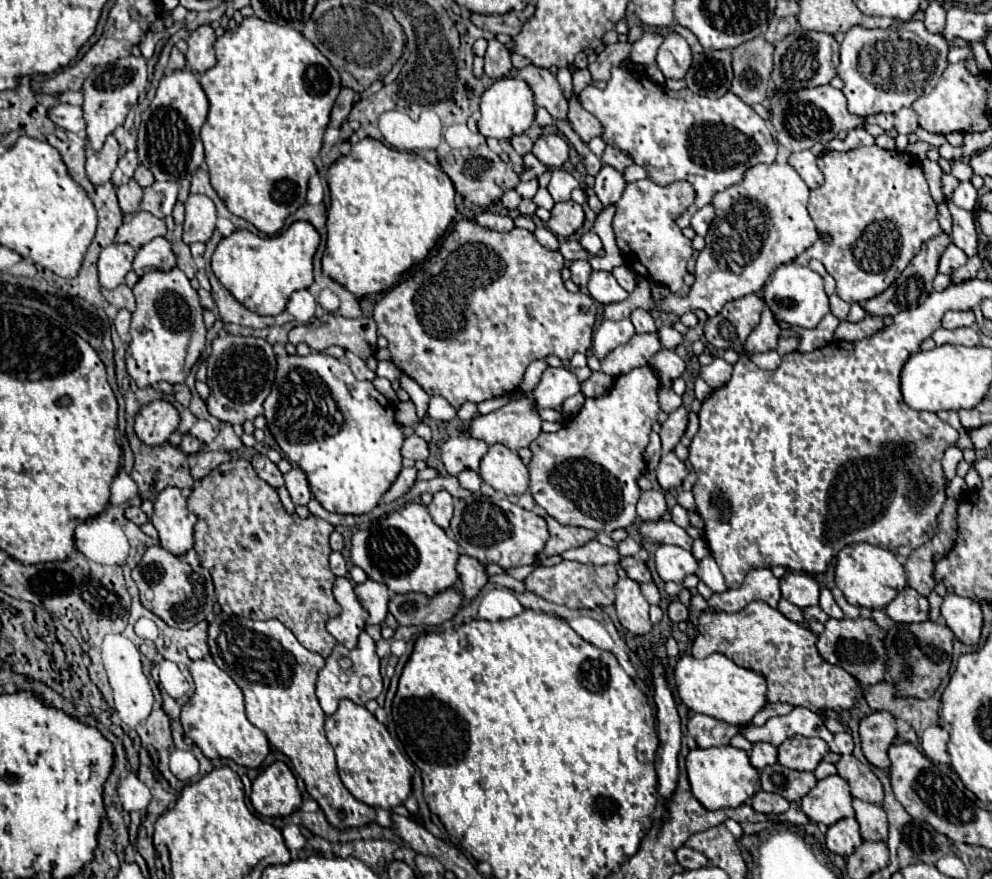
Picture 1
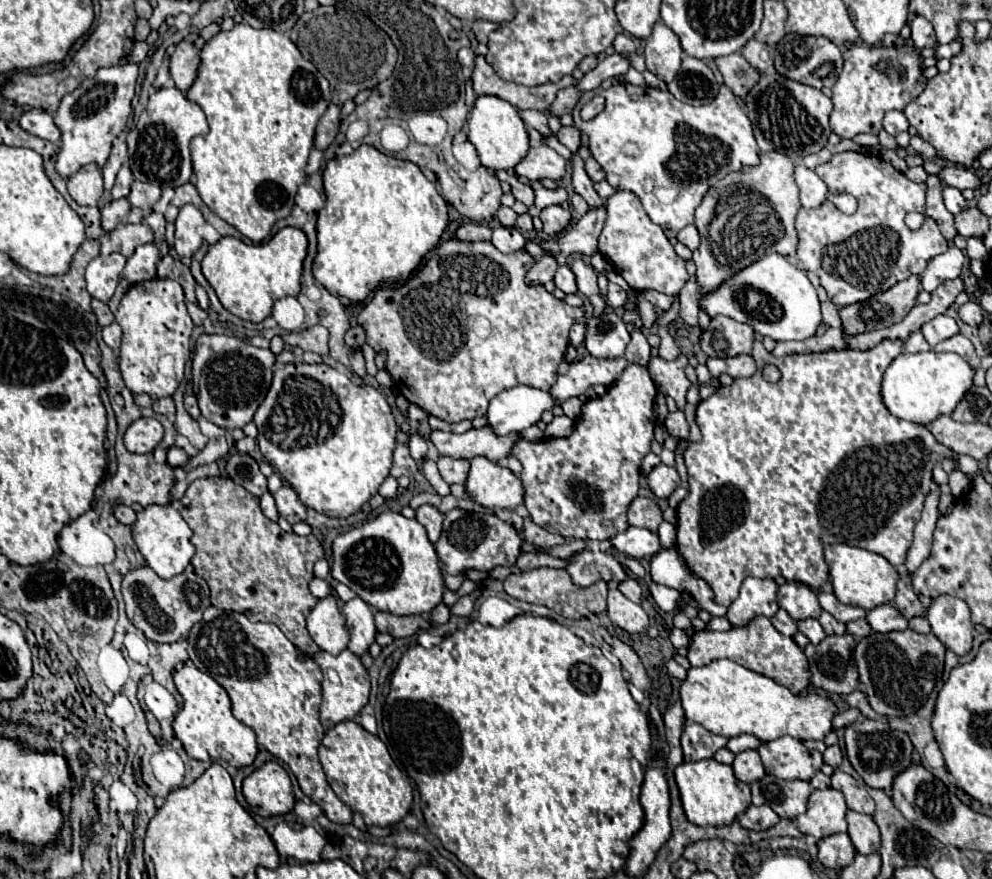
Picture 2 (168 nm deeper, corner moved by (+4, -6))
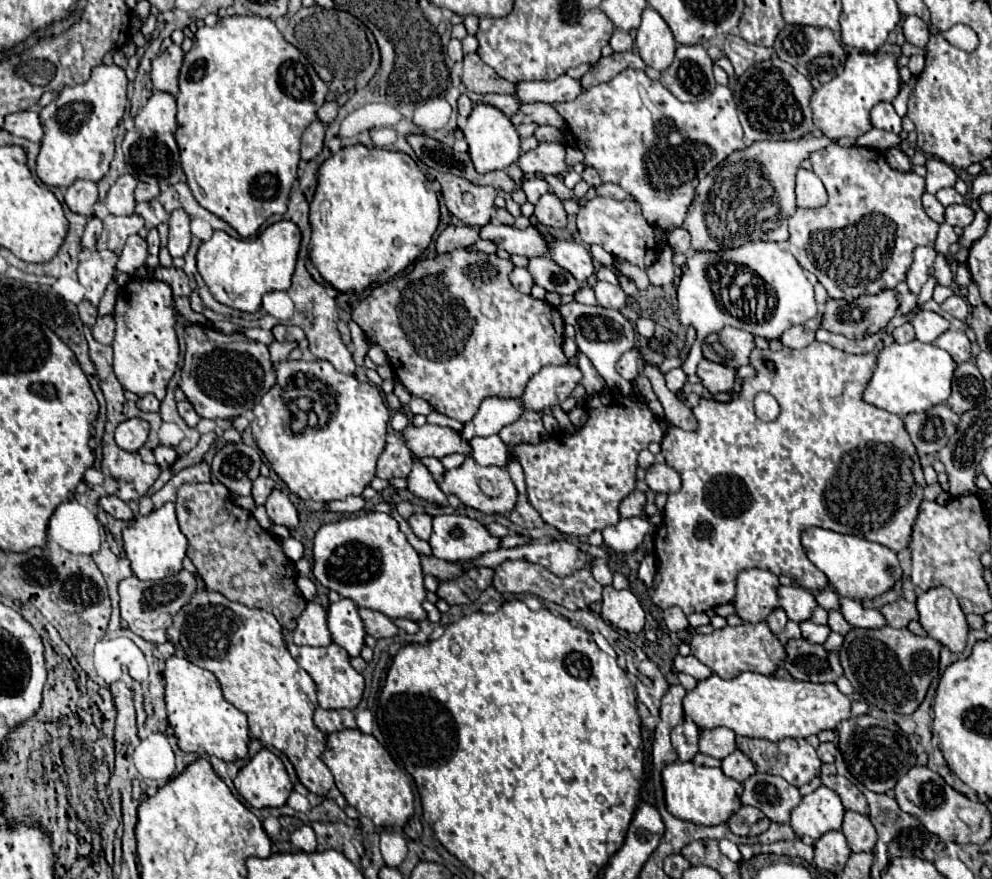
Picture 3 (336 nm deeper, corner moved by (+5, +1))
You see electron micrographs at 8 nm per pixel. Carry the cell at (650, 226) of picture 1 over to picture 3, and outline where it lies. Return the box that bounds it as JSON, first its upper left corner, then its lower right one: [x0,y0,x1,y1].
[577,196,657,270]

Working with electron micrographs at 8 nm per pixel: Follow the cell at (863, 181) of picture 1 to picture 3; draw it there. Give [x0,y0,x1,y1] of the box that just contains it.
[789,144,939,300]

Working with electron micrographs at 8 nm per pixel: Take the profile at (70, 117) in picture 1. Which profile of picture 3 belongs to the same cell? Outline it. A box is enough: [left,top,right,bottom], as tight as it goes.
[3,110,43,142]

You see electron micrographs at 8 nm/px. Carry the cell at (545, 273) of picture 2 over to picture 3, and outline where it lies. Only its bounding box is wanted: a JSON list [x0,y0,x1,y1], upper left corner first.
[509,268,533,294]

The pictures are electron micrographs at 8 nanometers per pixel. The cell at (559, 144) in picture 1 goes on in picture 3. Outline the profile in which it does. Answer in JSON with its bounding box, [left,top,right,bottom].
[519,142,567,176]

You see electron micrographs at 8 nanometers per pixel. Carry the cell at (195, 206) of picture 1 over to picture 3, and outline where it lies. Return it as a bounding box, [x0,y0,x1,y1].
[169,210,191,258]

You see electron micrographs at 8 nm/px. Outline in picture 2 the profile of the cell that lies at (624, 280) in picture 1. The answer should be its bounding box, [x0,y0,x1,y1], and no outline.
[608,283,626,309]

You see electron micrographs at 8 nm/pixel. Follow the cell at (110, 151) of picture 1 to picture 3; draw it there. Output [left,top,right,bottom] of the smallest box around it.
[63,180,97,218]

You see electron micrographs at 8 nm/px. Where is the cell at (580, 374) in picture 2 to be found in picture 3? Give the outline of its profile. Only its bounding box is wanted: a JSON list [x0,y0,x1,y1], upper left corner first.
[521,366,581,412]

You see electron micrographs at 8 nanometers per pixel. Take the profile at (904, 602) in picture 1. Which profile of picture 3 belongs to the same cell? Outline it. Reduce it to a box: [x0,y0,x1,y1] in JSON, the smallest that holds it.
[839,598,885,628]

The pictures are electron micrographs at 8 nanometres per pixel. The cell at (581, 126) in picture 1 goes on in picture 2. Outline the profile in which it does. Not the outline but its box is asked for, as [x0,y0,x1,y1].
[556,125,582,151]

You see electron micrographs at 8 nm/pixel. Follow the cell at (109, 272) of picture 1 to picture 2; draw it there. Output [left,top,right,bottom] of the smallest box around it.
[86,253,126,301]

